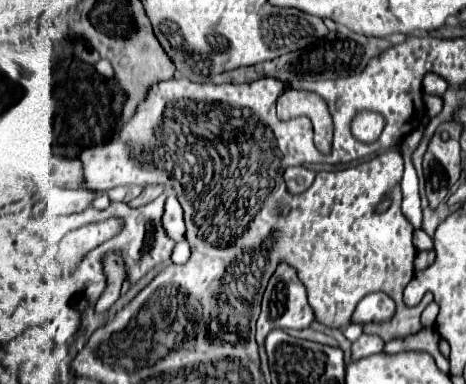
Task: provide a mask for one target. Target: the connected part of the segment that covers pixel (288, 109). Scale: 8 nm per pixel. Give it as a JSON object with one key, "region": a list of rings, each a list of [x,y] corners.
{"region":[[[286,89],[278,97],[278,117],[282,121],[306,115],[314,125],[314,145],[322,153],[330,153],[332,147],[332,117],[324,99],[312,91]]]}

